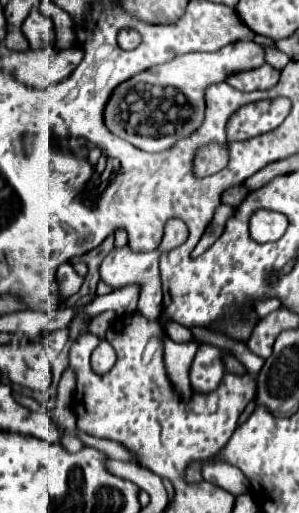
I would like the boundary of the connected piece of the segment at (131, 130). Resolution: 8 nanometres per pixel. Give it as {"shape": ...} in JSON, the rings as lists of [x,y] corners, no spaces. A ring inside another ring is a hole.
{"shape":[[[234,42],[218,52],[206,54],[206,52],[190,52],[172,58],[166,64],[152,66],[130,80],[118,84],[118,88],[110,94],[106,108],[104,108],[104,124],[106,128],[116,134],[118,138],[130,142],[134,148],[144,152],[162,152],[168,150],[174,142],[180,138],[190,136],[204,118],[204,100],[202,92],[206,86],[222,82],[228,74],[240,72],[240,70],[252,70],[264,64],[264,50],[256,42]],[[130,86],[152,86],[152,92],[148,92],[150,98],[146,98],[142,92],[140,96],[130,104]],[[158,86],[164,86],[164,94],[156,94]]]}

